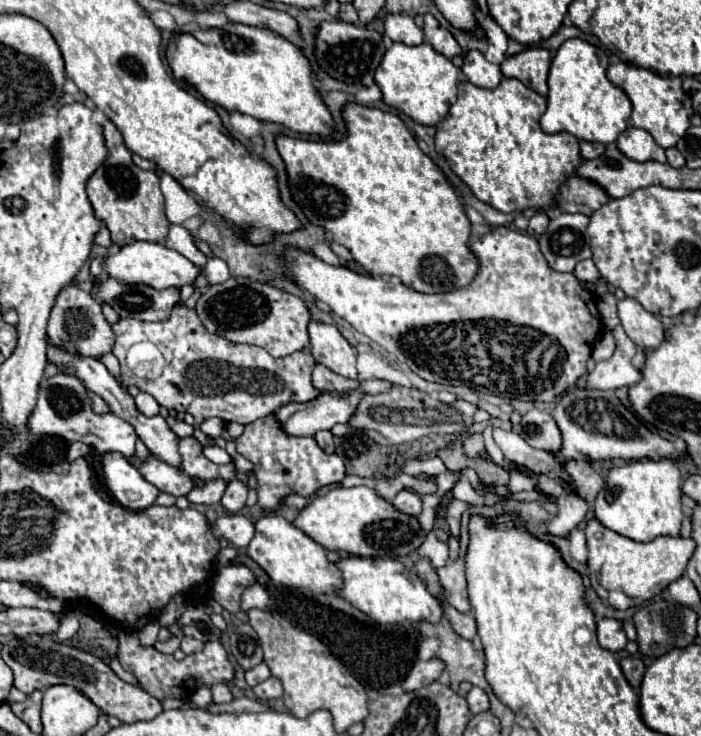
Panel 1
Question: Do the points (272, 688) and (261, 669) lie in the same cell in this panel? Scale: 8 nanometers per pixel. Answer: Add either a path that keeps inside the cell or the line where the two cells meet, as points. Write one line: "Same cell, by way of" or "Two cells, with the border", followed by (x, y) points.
Two cells, with the border (252, 690), (258, 684), (265, 682), (268, 678), (270, 678), (271, 675)

